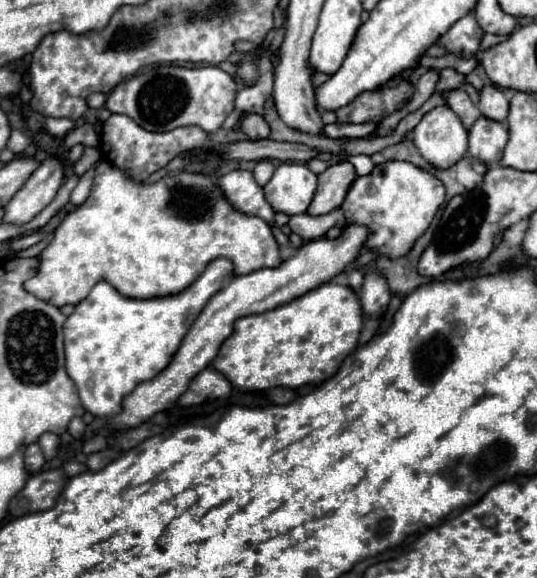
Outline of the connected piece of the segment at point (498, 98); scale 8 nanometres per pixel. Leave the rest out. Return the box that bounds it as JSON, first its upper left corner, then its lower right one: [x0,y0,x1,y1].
[479,86,515,122]

